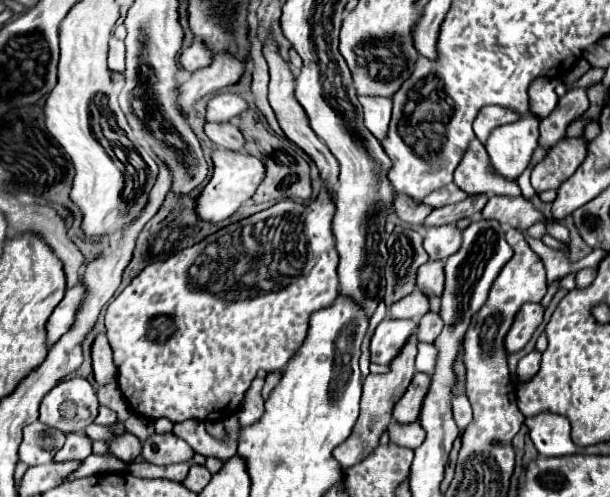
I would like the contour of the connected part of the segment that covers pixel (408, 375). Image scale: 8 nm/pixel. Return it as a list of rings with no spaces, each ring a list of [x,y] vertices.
[[[410,336],[410,344],[406,344],[406,348],[402,348],[402,352],[398,352],[398,356],[388,364],[390,372],[386,372],[386,374],[368,374],[368,378],[364,380],[358,424],[354,424],[354,432],[334,450],[334,458],[340,462],[340,466],[344,470],[362,462],[378,446],[378,440],[380,440],[382,432],[390,424],[394,404],[402,398],[402,394],[406,392],[406,388],[408,388],[408,384],[410,384],[410,380],[416,372],[414,370],[414,358],[416,358],[416,336]]]

